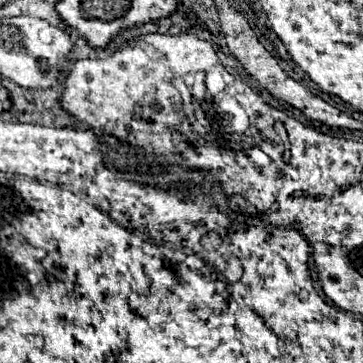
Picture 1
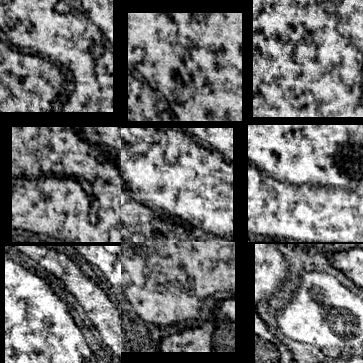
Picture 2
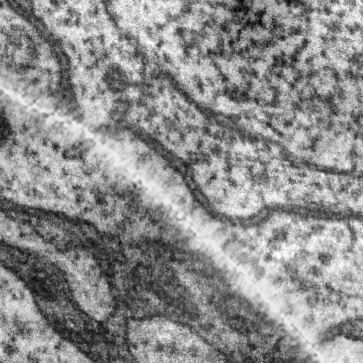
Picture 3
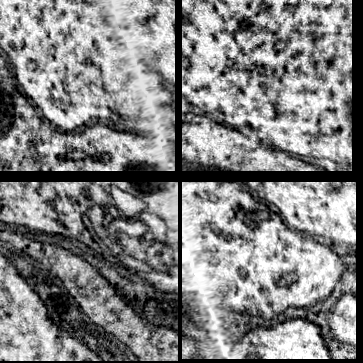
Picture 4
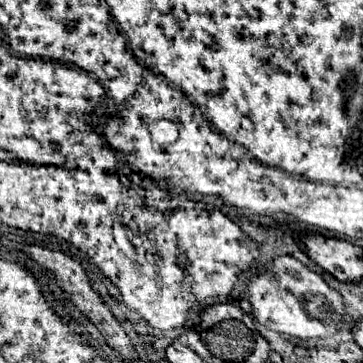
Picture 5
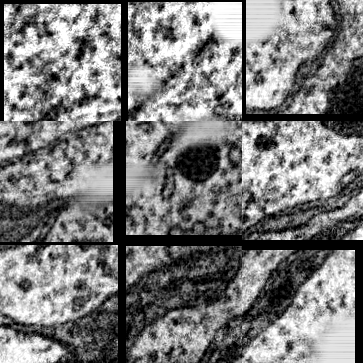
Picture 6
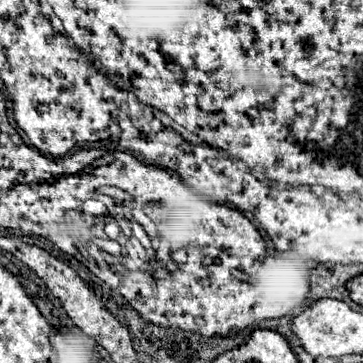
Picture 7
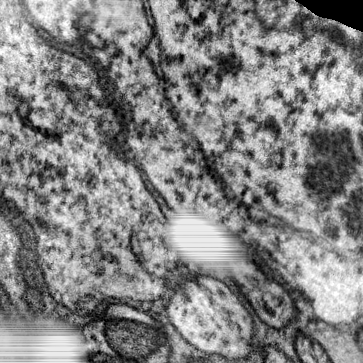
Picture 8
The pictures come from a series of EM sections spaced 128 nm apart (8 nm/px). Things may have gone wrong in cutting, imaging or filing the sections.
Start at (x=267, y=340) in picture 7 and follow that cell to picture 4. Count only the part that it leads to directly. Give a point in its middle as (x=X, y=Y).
(x=296, y=349)

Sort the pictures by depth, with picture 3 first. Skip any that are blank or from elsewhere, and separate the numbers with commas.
3, 6, 4, 7, 1, 2, 5, 8

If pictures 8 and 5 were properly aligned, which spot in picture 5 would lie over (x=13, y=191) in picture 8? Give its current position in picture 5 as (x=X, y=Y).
(x=47, y=236)

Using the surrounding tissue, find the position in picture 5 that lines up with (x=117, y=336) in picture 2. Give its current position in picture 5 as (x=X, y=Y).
(x=128, y=327)

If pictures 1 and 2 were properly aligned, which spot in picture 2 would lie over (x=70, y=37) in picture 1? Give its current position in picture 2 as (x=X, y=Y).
(x=300, y=329)

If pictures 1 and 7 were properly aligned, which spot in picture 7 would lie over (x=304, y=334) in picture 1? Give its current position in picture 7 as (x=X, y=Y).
(x=31, y=41)

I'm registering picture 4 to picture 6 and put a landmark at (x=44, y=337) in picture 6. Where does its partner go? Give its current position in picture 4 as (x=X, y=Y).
(x=286, y=333)

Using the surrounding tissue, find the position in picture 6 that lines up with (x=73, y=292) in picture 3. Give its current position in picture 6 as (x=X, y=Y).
(x=262, y=287)

